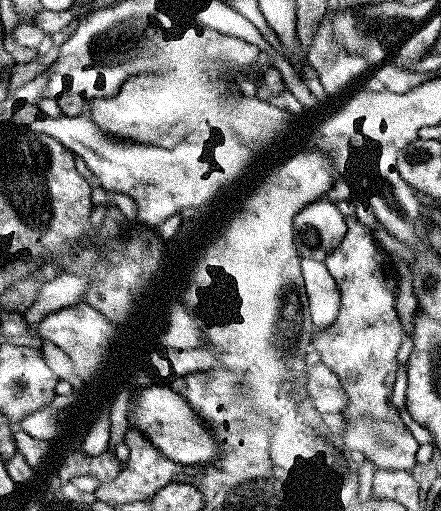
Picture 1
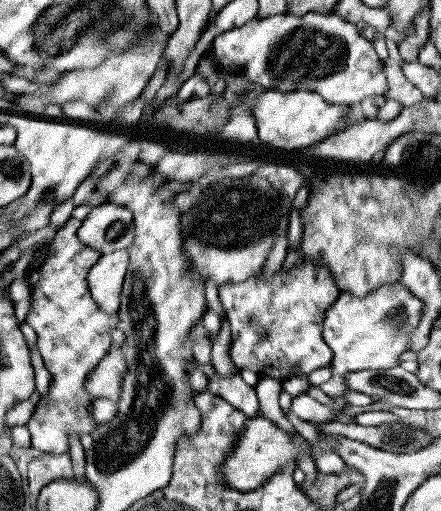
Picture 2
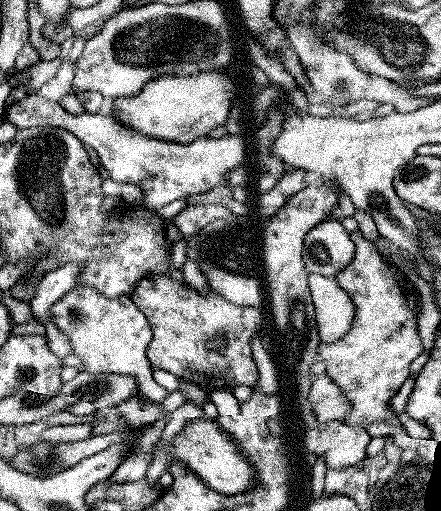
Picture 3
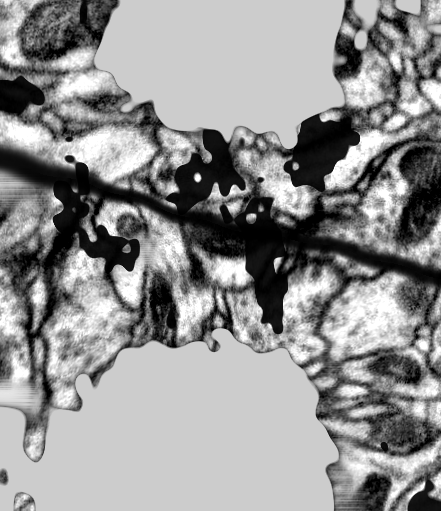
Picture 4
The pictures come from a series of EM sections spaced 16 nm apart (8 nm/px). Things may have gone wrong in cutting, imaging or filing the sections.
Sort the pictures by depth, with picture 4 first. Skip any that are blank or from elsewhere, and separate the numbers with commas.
4, 2, 3, 1

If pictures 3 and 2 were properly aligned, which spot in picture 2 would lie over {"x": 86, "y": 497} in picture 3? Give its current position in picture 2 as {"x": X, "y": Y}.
{"x": 364, "y": 479}

